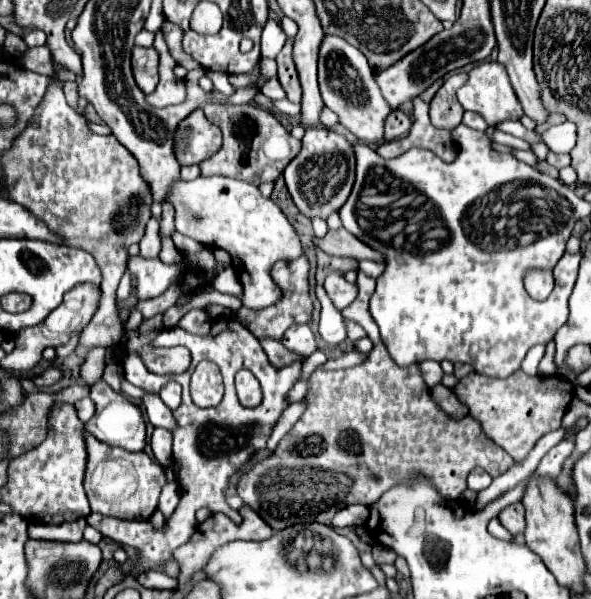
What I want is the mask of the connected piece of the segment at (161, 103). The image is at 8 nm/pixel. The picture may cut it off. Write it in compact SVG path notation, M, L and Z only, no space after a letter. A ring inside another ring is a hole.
M157 30L153 46L159 52L161 82L159 82L157 90L147 96L149 104L157 106L157 108L165 108L165 106L171 106L171 104L185 102L185 82L173 76L173 64L175 64L175 60L173 60L173 56L171 56L167 44L165 44L165 38L163 38L161 30Z

